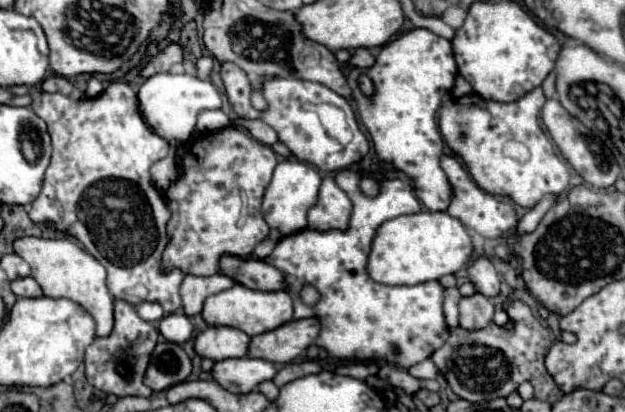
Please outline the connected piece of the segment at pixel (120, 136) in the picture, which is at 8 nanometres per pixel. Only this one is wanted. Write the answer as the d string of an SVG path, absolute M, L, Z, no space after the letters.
M119 81L111 83L97 99L73 101L61 93L41 91L33 95L31 109L47 123L53 141L53 157L45 171L41 195L29 209L31 221L49 223L57 231L79 239L85 249L107 269L107 289L115 299L131 305L151 301L159 303L165 313L175 313L181 307L179 287L183 273L177 269L161 269L161 253L167 245L165 225L169 221L169 209L149 177L149 167L169 155L169 145L141 119L135 91Z

